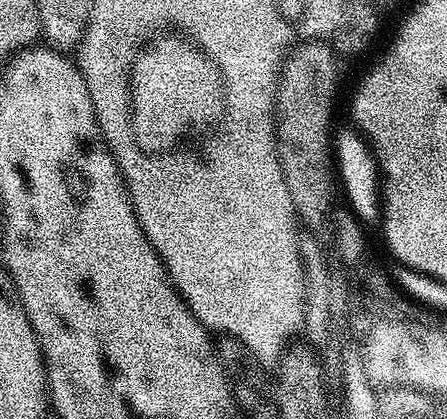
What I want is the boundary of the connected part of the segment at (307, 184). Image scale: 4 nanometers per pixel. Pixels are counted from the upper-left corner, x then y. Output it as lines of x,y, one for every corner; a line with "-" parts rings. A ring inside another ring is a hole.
303,39
298,42
288,52
287,60
283,62
283,70
279,73
279,92
277,94
277,116
275,119
275,138
279,146
279,162
283,168
285,175
285,183
289,187
289,195
291,202
295,208
295,216
300,222
303,221
308,225
308,230
317,231
323,225
323,220
328,220
329,214
332,212
333,204
331,205
331,177
333,181
333,128
331,129
331,112
335,109
335,88
339,85
339,69
335,66
337,62
337,54
330,44
323,39

